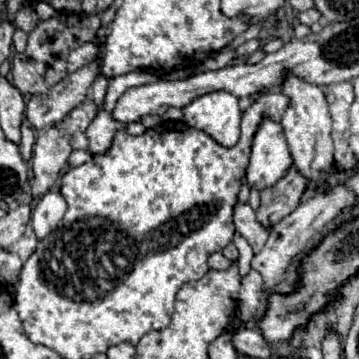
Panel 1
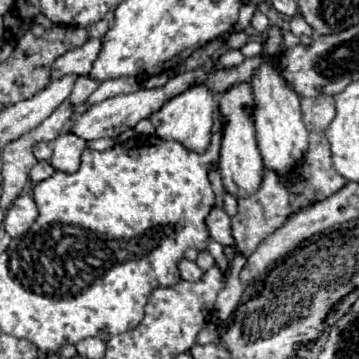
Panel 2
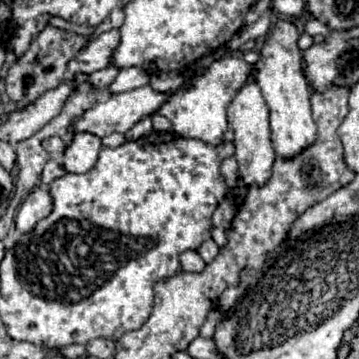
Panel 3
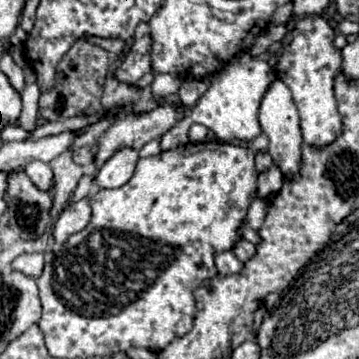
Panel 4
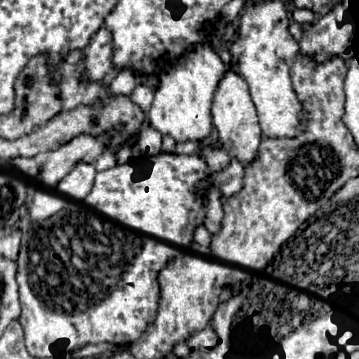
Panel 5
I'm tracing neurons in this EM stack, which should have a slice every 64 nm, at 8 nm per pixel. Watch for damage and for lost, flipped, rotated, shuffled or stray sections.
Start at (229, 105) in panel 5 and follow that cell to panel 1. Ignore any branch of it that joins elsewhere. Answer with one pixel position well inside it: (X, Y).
(270, 161)

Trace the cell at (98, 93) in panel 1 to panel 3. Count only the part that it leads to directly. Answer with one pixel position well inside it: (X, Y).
(100, 80)

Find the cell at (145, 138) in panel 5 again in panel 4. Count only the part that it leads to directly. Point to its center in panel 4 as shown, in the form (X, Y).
(198, 134)

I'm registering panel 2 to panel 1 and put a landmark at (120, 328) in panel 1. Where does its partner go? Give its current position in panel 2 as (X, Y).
(89, 324)

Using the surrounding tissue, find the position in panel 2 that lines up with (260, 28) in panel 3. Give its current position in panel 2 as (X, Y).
(254, 21)

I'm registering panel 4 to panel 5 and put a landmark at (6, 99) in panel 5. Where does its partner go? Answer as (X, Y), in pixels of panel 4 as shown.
(52, 84)

